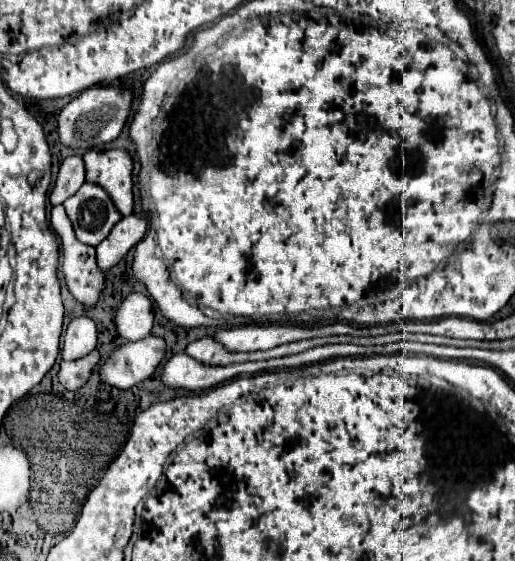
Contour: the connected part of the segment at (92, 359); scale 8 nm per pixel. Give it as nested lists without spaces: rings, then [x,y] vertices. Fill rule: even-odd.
[[[93,350],[91,354],[79,358],[79,360],[73,360],[73,362],[61,362],[59,364],[59,382],[67,388],[67,390],[77,390],[81,388],[89,374],[97,368],[99,364],[99,352]]]

